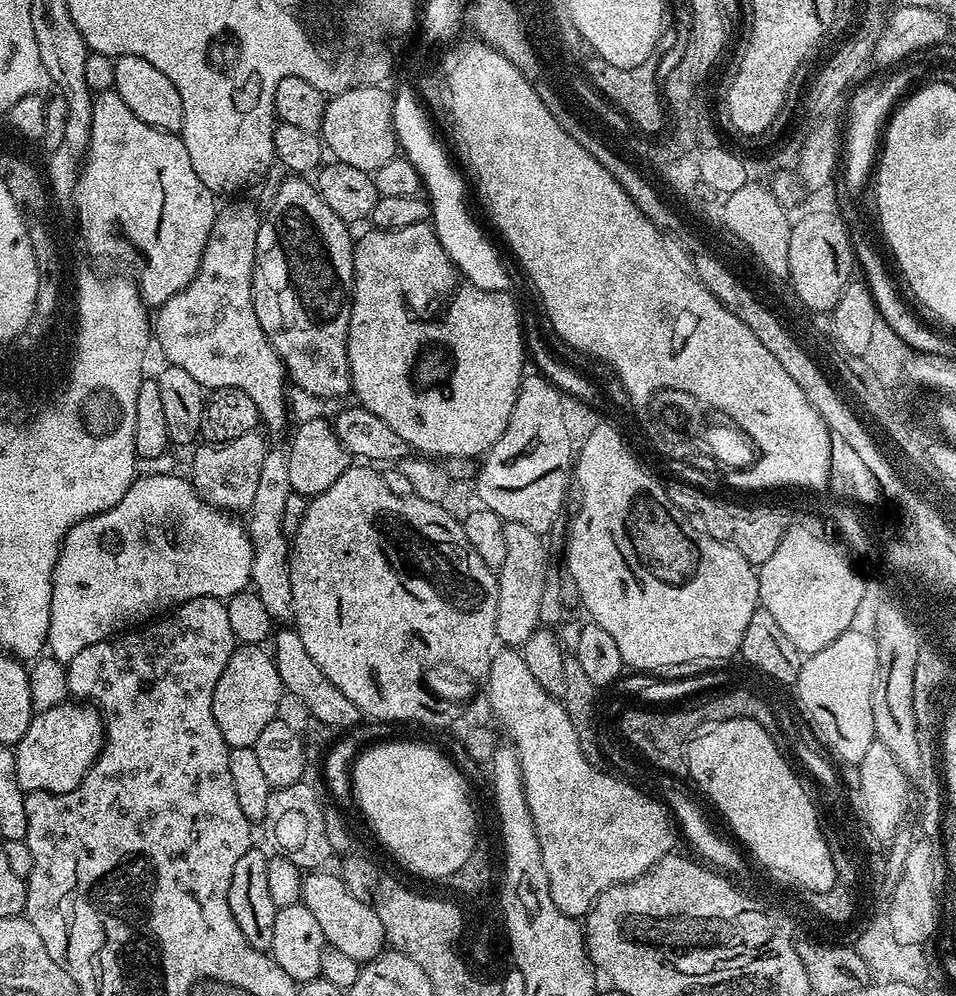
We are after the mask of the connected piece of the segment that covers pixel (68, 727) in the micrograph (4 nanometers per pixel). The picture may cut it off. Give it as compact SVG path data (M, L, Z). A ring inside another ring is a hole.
M65 702L45 712L36 712L32 717L26 734L14 746L16 753L16 773L18 786L29 792L69 792L74 790L86 778L90 766L100 757L104 745L104 718L100 709L88 704Z

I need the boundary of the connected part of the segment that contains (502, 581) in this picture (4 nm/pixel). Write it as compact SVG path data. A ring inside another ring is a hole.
M507 522L506 562L498 569L498 610L496 611L496 639L504 646L523 646L534 634L540 620L540 603L544 600L544 583L548 580L548 556L544 553L545 537L539 532Z

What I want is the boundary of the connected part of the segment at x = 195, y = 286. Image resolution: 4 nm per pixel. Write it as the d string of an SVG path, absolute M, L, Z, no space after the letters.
M228 204L219 209L210 230L210 238L204 247L196 276L178 294L159 305L154 316L154 340L160 343L160 352L168 364L187 370L206 390L237 388L242 390L258 406L260 424L272 432L280 432L288 420L288 388L290 381L284 363L274 346L266 338L262 326L258 326L258 314L254 314L252 301L252 271L256 261L256 243L260 229L261 213L252 204Z

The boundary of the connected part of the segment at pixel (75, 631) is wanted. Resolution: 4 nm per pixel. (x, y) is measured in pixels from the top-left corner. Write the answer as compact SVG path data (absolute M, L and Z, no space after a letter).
M177 474L140 476L122 502L78 522L64 536L52 571L50 630L47 651L67 666L86 646L143 625L187 600L213 596L224 600L245 591L252 578L252 543L247 527L235 515L211 508L196 493L191 479Z

